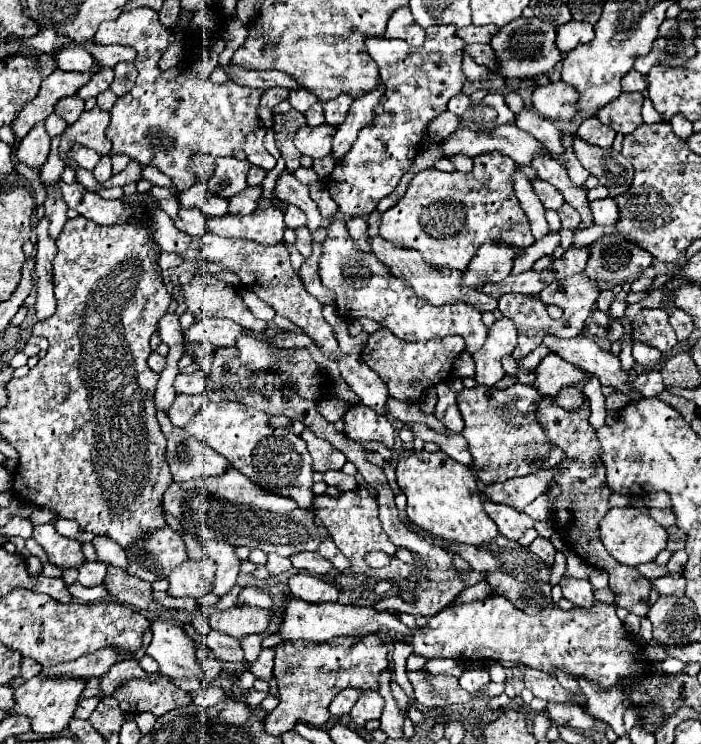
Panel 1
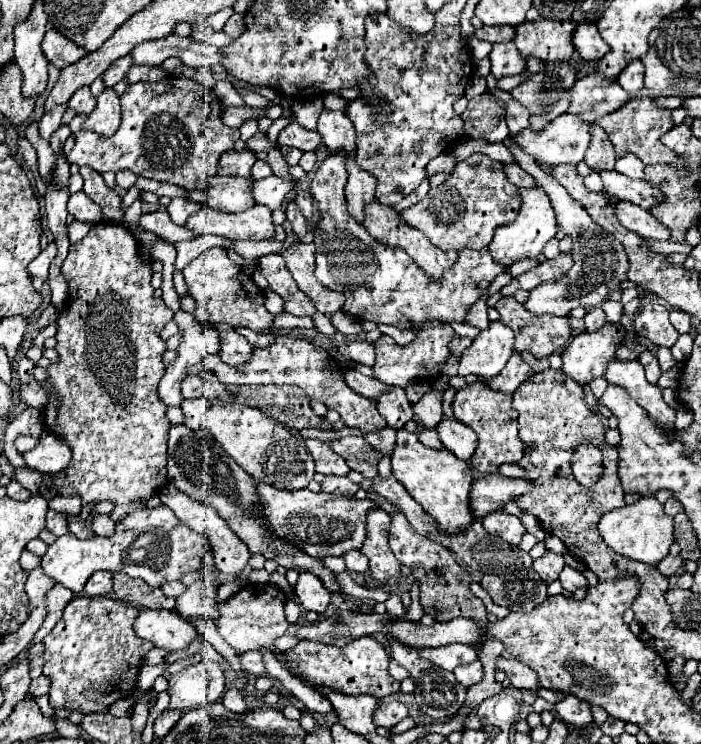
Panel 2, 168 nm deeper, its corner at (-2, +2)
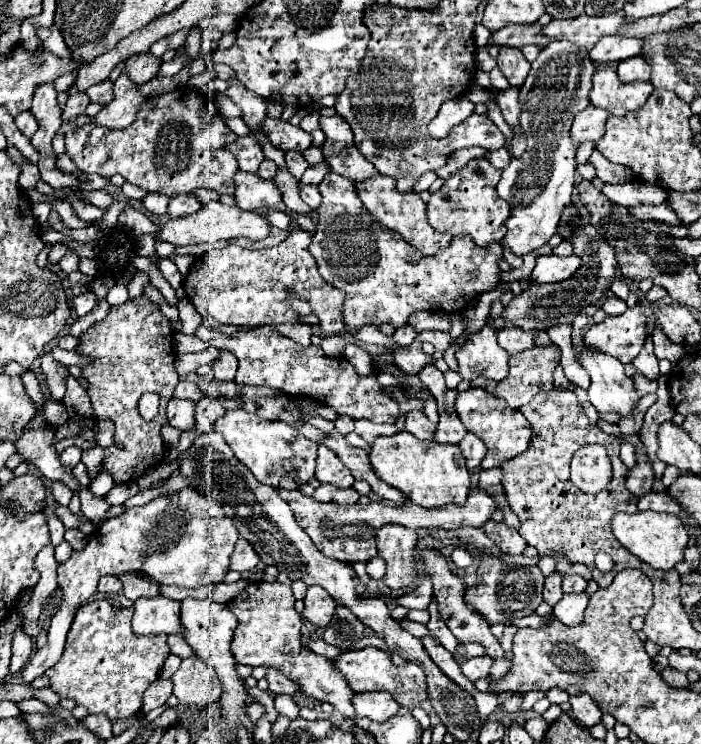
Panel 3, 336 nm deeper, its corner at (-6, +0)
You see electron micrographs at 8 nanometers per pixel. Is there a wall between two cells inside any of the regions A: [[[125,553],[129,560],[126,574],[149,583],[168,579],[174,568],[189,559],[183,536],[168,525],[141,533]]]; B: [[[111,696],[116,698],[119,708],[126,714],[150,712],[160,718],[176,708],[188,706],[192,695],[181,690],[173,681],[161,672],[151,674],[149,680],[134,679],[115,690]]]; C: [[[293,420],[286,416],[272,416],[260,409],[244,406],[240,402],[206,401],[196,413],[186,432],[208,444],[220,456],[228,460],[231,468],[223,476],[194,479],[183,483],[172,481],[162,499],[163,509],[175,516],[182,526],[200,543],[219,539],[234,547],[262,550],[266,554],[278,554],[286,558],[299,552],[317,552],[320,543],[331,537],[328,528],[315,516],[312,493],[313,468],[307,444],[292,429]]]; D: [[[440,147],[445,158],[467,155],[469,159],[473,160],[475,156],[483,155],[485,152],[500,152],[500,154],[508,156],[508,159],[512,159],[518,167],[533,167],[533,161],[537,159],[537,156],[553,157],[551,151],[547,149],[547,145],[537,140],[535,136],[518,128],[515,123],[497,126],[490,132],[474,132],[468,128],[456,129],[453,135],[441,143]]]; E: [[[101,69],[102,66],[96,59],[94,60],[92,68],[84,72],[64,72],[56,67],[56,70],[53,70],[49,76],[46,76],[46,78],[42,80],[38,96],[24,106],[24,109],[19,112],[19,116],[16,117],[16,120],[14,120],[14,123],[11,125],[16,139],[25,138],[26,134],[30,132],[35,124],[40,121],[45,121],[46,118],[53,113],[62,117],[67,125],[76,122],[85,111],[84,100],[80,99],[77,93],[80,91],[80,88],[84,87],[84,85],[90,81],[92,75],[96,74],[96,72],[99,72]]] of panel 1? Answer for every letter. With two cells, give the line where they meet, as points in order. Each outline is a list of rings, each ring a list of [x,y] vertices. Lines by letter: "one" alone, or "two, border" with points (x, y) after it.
A: one
B: one
C: two, border (231, 467), (237, 469), (256, 484), (269, 491), (290, 497), (303, 509), (312, 505)
D: one
E: two, border (76, 95), (67, 95), (61, 98), (55, 104), (54, 112)

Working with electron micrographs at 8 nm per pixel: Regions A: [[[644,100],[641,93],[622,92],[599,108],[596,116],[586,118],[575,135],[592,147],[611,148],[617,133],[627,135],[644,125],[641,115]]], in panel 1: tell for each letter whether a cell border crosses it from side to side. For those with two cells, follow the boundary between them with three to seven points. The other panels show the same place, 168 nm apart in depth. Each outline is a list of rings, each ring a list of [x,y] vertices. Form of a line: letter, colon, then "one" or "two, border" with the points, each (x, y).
A: two, border (595, 117), (606, 125), (616, 133)

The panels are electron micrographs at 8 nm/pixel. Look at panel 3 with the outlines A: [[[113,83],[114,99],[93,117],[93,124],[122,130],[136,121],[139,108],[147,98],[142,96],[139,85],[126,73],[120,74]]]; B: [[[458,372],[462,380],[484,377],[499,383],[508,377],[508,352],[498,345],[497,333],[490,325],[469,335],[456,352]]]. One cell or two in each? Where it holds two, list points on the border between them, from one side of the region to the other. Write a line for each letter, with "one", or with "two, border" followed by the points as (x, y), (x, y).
A: one
B: one

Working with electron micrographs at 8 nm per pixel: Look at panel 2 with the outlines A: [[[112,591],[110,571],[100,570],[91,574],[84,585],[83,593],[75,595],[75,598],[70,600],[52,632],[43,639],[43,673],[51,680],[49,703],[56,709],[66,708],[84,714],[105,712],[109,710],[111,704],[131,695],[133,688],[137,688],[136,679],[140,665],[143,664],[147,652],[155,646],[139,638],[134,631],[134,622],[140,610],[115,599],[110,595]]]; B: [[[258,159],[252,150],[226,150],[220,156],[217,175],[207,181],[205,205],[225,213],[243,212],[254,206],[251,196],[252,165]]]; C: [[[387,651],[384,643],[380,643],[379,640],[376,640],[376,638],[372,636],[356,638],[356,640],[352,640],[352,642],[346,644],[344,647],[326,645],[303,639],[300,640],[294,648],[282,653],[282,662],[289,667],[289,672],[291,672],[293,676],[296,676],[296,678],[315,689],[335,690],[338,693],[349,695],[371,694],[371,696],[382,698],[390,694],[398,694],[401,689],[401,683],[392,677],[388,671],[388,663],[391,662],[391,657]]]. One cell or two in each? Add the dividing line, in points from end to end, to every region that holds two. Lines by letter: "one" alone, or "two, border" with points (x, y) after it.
A: two, border (82, 594), (96, 595), (110, 595)
B: two, border (216, 175), (239, 176), (250, 179)
C: one

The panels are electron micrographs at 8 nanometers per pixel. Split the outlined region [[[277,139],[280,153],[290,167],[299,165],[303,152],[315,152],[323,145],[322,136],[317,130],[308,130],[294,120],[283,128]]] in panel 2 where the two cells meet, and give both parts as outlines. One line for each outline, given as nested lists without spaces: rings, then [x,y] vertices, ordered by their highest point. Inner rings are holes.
[[[293,120],[279,133],[277,145],[291,146],[303,152],[315,152],[323,145],[322,136],[317,130],[308,130]]]
[[[279,145],[280,153],[286,162],[288,162],[290,167],[299,165],[300,157],[303,155],[302,151],[298,148],[291,148],[291,146],[281,146]]]

